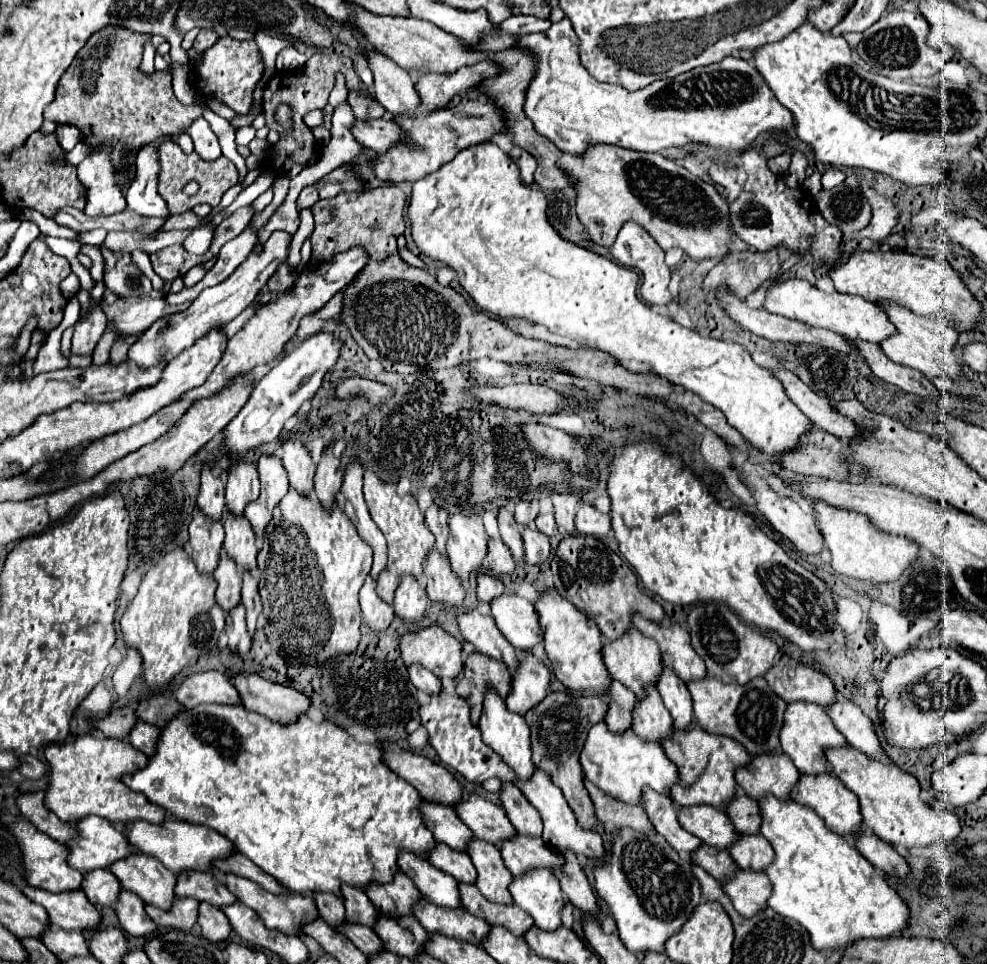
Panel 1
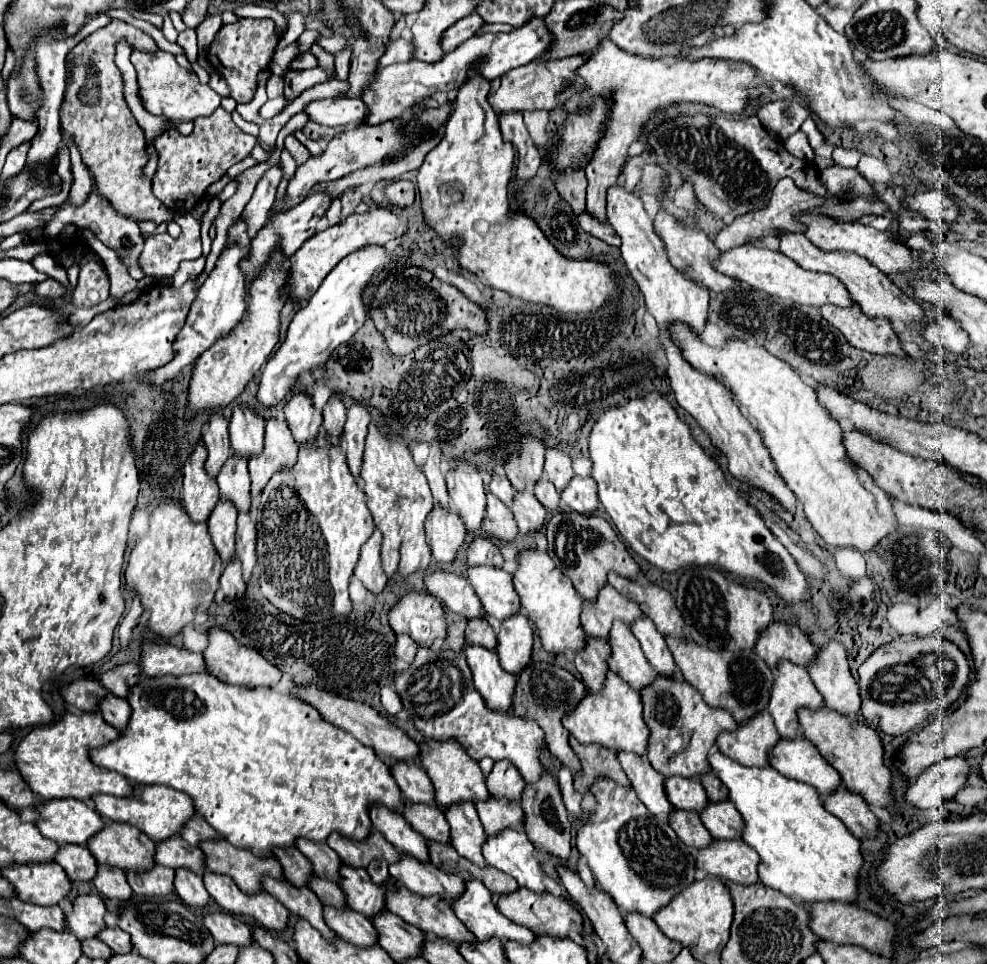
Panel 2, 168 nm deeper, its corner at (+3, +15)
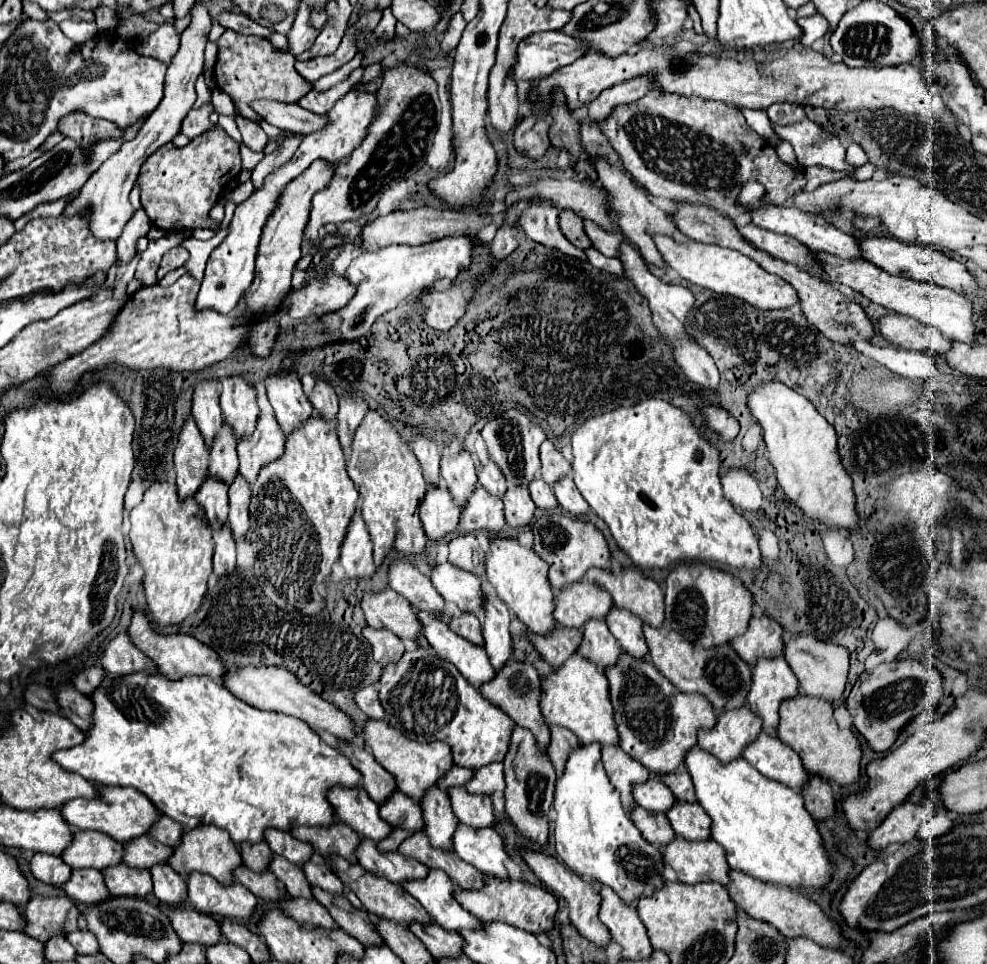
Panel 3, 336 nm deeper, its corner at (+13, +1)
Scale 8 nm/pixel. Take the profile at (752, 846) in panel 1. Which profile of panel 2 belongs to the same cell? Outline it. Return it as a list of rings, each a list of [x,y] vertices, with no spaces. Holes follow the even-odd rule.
[[[709,802],[699,816],[713,838],[741,838],[743,820],[741,814],[735,810],[733,802]]]

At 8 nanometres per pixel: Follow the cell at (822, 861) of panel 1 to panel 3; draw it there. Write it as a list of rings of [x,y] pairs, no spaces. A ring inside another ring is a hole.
[[[701,748],[689,750],[685,766],[693,778],[699,804],[711,816],[711,838],[727,852],[727,862],[755,880],[789,890],[823,888],[835,872],[815,820],[803,806],[801,792],[759,774],[745,758],[719,764]]]

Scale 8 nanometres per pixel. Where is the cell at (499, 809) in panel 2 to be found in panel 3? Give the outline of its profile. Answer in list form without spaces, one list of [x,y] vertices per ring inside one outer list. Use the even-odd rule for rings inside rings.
[[[449,788],[449,798],[455,816],[469,828],[495,828],[497,820],[493,814],[493,802],[489,796],[467,794],[465,788]]]

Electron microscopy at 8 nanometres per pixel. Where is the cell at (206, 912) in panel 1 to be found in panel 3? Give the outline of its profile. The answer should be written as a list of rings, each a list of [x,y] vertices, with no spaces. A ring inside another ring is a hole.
[[[159,864],[151,868],[153,874],[153,894],[169,904],[169,906],[181,906],[187,900],[187,882],[175,870],[171,870],[169,864]]]

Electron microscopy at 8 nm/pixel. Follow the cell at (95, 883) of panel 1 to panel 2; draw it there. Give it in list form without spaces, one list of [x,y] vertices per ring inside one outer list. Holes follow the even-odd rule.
[[[79,844],[59,846],[59,850],[55,854],[55,862],[61,864],[61,868],[67,872],[69,880],[87,882],[97,872],[97,862],[95,862],[93,854],[85,846],[79,846]]]

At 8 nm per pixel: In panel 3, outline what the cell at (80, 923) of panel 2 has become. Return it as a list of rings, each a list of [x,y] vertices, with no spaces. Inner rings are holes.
[[[33,896],[31,904],[23,906],[21,912],[27,918],[25,934],[37,938],[39,942],[47,942],[55,936],[65,936],[79,930],[79,910],[67,896]]]

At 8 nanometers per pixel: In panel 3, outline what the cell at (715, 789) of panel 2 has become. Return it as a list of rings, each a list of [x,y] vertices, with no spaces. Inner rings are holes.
[[[687,770],[661,776],[661,780],[673,790],[673,794],[677,796],[677,800],[681,800],[681,802],[693,802],[693,804],[697,802],[695,790],[693,790],[693,782],[691,782],[691,776],[687,774]]]

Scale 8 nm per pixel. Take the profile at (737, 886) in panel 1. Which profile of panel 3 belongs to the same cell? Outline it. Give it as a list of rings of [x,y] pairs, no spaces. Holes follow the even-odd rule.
[[[677,836],[677,840],[673,840],[661,852],[665,862],[677,872],[677,878],[685,884],[719,882],[727,886],[731,882],[731,868],[727,866],[725,850],[715,840],[691,842]]]

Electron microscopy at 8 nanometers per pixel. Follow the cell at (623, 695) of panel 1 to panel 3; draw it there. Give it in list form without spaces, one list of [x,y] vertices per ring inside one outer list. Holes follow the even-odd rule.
[[[525,628],[527,636],[533,640],[535,648],[539,650],[539,654],[543,654],[543,658],[555,668],[561,668],[563,662],[577,654],[579,650],[579,644],[583,640],[583,632],[581,630],[555,630],[555,634],[551,634],[551,638],[539,638],[535,634],[531,634],[527,628]]]

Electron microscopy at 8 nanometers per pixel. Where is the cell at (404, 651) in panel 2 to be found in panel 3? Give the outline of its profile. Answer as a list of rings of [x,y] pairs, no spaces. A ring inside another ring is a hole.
[[[367,626],[363,630],[363,636],[369,640],[369,644],[373,648],[375,662],[379,662],[381,666],[395,664],[405,652],[403,642],[389,630],[371,630],[371,626]]]

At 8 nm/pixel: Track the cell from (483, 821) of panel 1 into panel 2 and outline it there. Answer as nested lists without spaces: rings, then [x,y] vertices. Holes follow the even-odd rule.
[[[423,740],[423,744],[419,744],[419,748],[421,748],[419,762],[425,768],[427,776],[433,780],[433,788],[437,792],[437,802],[441,806],[449,806],[449,804],[455,804],[461,800],[477,802],[477,800],[489,798],[489,792],[485,786],[485,776],[483,776],[479,764],[465,750],[461,750],[461,744],[449,742],[449,740]]]

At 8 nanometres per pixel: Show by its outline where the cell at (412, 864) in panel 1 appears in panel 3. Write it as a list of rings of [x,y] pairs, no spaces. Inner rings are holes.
[[[331,790],[331,806],[335,806],[339,820],[351,826],[361,838],[381,842],[393,832],[393,826],[381,820],[379,804],[365,790]]]

